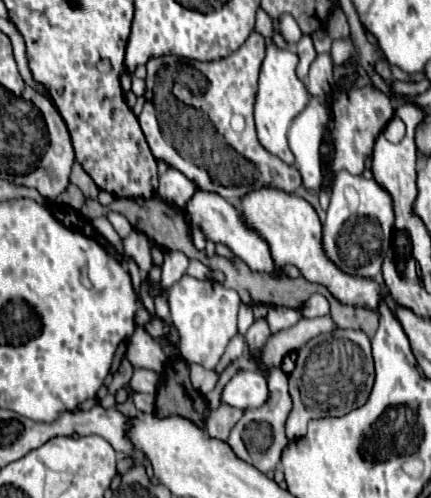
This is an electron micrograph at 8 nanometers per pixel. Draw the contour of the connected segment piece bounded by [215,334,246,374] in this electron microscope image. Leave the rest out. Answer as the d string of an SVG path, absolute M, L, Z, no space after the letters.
M237 334L229 342L228 347L225 350L225 353L223 354L221 360L215 367L215 371L218 374L221 374L226 368L226 366L230 364L230 362L244 355L245 353L246 353L246 344L244 336L242 336L241 334Z

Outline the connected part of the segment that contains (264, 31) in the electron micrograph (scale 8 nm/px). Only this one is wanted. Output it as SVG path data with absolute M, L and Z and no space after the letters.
M258 10L254 30L256 32L260 32L260 34L265 38L273 36L274 28L272 28L272 20L270 20L270 16L266 16L266 12L264 12L264 10Z

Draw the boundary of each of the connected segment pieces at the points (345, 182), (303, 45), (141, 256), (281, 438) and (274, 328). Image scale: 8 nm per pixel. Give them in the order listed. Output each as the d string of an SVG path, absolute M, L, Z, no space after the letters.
M338 172L326 220L322 224L322 248L342 272L360 278L376 278L384 262L384 250L390 246L390 236L394 228L394 206L390 194L378 188L378 184L364 176L350 176L348 172Z
M302 36L302 40L296 44L296 54L300 58L296 74L298 74L300 80L304 80L308 76L308 68L312 64L312 60L316 58L316 50L314 50L314 44L312 44L310 36Z
M132 230L126 238L122 238L122 246L124 246L124 252L138 262L138 266L140 266L142 272L144 270L150 272L150 268L152 268L150 244L148 244L148 238L142 232Z
M274 368L268 374L268 390L270 390L268 402L262 404L260 408L246 410L226 440L226 444L236 454L236 458L258 468L262 474L274 470L280 462L282 448L288 442L286 434L284 434L284 424L286 424L286 416L290 414L290 408L292 408L290 394L288 394L288 376L280 368Z
M268 306L266 320L268 320L268 326L270 326L270 332L272 332L272 334L280 332L282 328L294 326L294 324L296 324L300 318L302 318L300 310L282 308L282 306Z

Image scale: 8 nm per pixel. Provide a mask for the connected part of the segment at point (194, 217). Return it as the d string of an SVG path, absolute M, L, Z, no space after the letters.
M196 190L194 196L186 202L184 212L186 212L188 224L198 226L206 240L212 240L214 244L218 242L226 244L240 260L244 260L250 268L258 272L270 272L270 274L276 272L270 260L270 248L266 248L266 244L262 244L262 240L258 240L258 236L254 236L254 232L250 232L246 224L242 224L242 220L238 220L238 210L230 202L226 202L220 194Z

